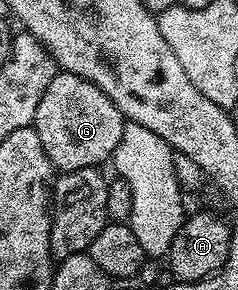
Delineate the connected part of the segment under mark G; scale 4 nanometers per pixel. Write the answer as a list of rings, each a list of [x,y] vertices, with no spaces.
[[[58,71],[39,100],[31,126],[39,134],[39,142],[43,142],[43,150],[54,169],[70,172],[104,165],[104,160],[106,163],[112,157],[115,146],[119,146],[126,123],[115,102],[99,86],[70,72]]]

